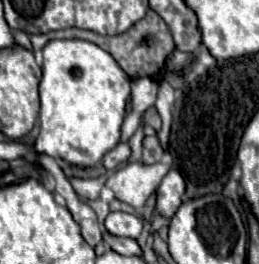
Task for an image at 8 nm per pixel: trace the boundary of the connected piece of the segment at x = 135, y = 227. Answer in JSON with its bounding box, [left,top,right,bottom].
[104,212,142,240]

